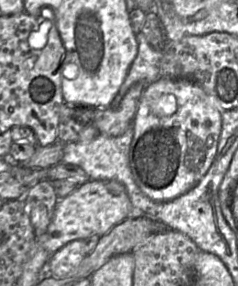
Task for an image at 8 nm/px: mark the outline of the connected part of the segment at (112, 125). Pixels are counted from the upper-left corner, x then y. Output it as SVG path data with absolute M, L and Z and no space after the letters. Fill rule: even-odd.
M137 83L132 85L116 108L94 108L93 125L100 135L116 137L122 135L131 125L138 108L145 85Z

